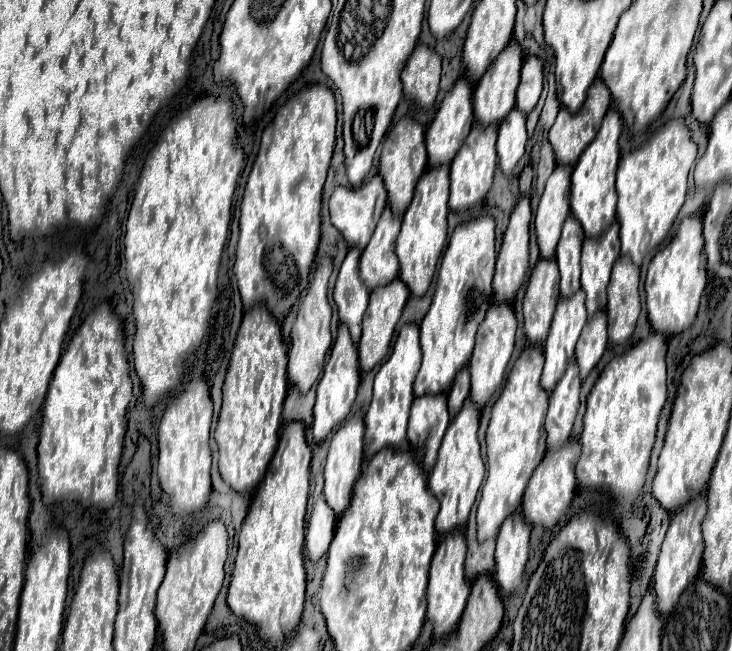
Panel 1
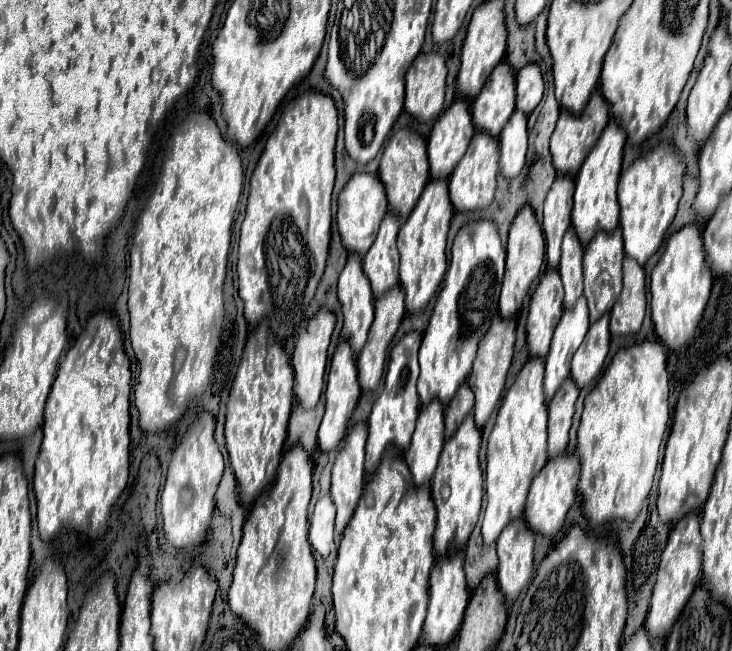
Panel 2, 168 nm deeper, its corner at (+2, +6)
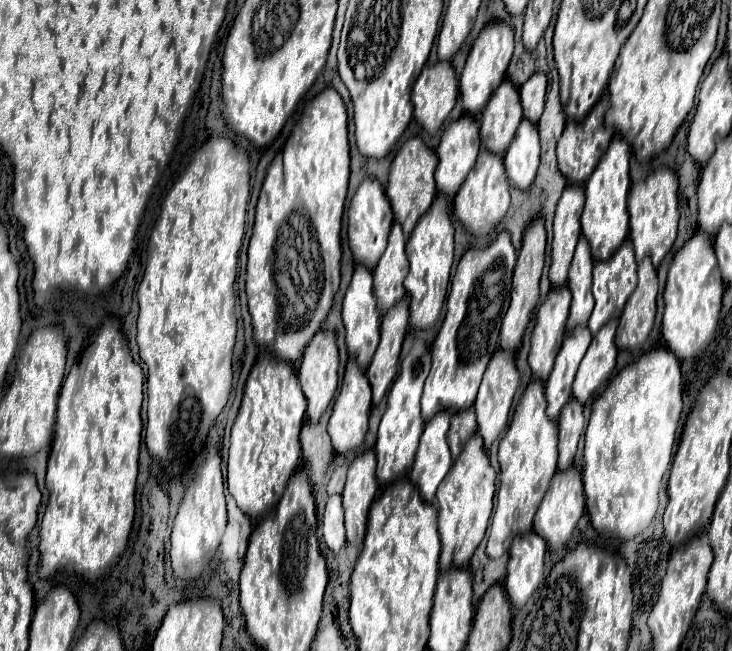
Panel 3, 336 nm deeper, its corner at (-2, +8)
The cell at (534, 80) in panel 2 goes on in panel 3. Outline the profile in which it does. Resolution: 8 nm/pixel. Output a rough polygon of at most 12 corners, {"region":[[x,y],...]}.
{"region":[[536,72],[520,86],[524,118],[536,124],[546,100],[546,76]]}

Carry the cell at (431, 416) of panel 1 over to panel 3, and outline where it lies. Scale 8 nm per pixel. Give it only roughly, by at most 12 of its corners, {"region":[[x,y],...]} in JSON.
{"region":[[450,410],[426,422],[410,478],[434,500],[452,464]]}

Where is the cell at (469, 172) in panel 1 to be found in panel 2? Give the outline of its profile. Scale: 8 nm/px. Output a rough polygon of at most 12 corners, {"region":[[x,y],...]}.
{"region":[[476,132],[450,176],[456,212],[492,204],[498,140]]}

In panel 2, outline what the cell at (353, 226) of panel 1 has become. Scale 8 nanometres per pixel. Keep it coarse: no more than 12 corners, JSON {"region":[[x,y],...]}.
{"region":[[354,174],[338,198],[342,244],[370,250],[386,214],[380,178]]}

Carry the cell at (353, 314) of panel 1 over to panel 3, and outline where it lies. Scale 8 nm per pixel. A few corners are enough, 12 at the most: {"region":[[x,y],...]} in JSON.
{"region":[[354,268],[342,304],[348,352],[366,370],[380,340],[372,270]]}

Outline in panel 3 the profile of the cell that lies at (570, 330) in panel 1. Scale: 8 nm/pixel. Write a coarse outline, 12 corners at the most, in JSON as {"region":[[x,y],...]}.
{"region":[[586,326],[570,330],[546,380],[548,416],[572,396],[578,364],[592,336]]}

